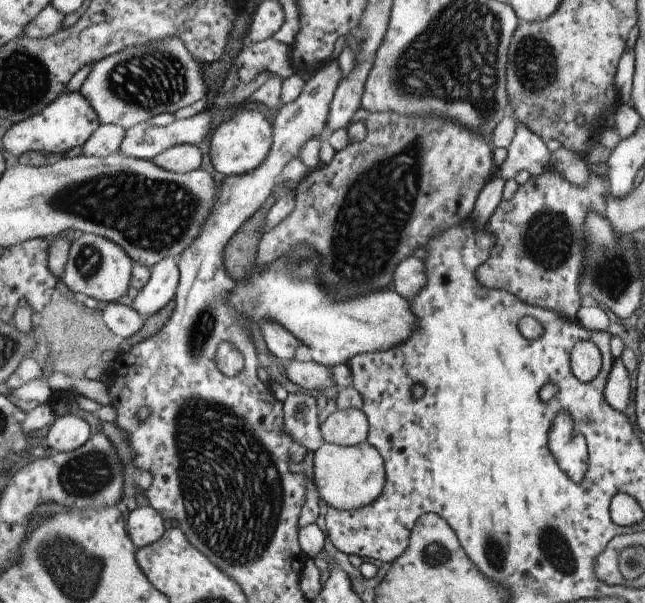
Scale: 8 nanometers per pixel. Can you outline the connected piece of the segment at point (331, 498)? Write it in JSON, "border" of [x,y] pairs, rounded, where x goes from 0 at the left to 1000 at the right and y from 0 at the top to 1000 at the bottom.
{"border":[[[560,733],[558,736],[541,741],[529,741],[515,735],[498,736],[498,740],[485,750],[482,789],[498,829],[504,831],[509,841],[529,847],[550,846],[560,842],[560,839],[566,839],[566,836],[572,837],[572,833],[578,833],[578,829],[584,829],[584,826],[591,823],[594,806],[597,806],[594,763],[588,750],[569,733]]]}

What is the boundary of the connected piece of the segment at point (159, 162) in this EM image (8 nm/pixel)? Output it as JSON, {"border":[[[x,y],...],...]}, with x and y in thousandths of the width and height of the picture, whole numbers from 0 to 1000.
{"border":[[[281,239],[259,245],[234,262],[233,270],[250,282],[287,289],[305,282],[312,272],[312,252],[305,242]]]}

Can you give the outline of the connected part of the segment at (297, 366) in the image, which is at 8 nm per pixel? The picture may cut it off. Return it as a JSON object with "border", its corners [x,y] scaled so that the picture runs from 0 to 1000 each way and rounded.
{"border":[[[445,597],[440,600],[440,617],[451,635],[485,650],[496,650],[518,640],[513,609],[498,607],[485,597]]]}

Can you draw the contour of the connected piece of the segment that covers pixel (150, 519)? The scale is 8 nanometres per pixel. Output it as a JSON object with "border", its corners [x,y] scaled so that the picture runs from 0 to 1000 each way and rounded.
{"border":[[[219,839],[200,849],[195,882],[211,910],[231,905],[250,892],[254,882],[251,857],[231,839]]]}

